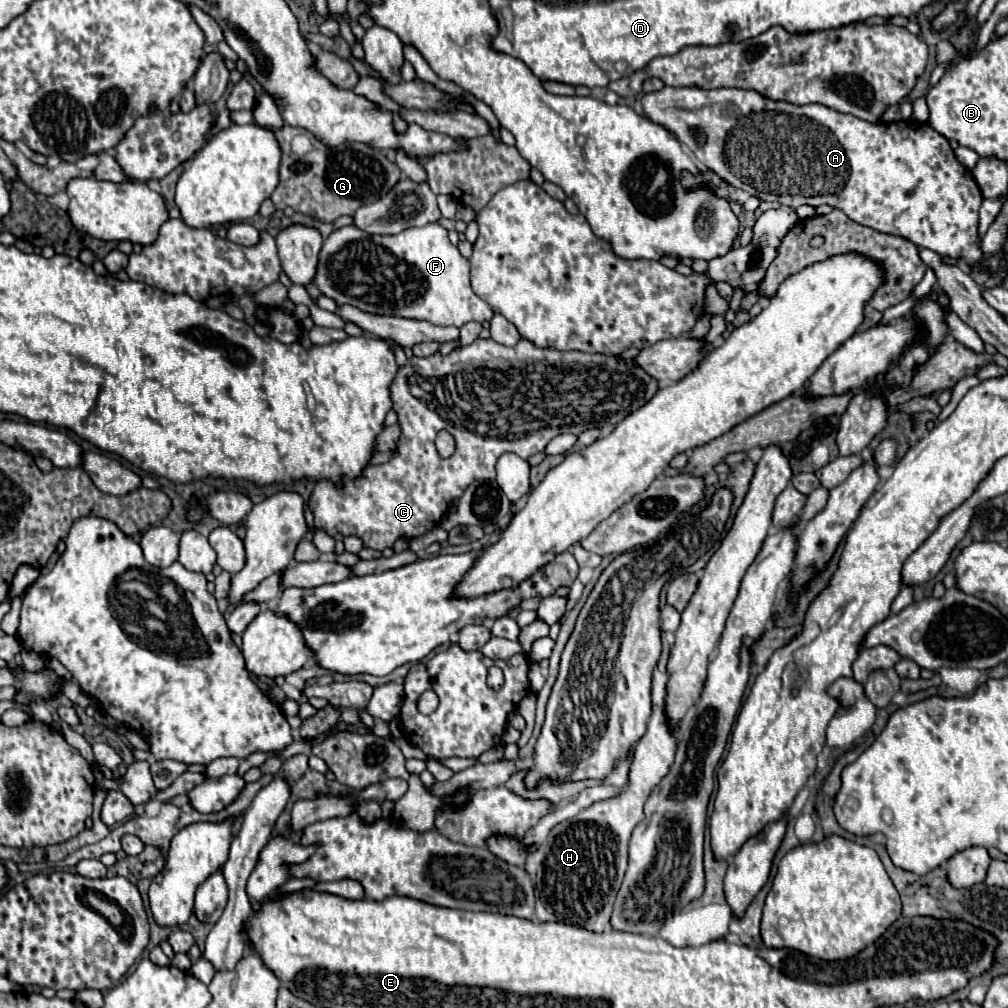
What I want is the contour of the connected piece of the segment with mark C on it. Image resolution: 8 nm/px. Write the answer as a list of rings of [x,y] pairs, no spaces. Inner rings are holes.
[[[475,339],[471,345],[451,351],[447,357],[441,353],[413,357],[397,371],[389,387],[393,411],[397,413],[401,427],[395,455],[383,465],[367,465],[361,471],[361,477],[341,477],[339,483],[327,479],[317,481],[309,499],[309,507],[315,513],[315,527],[329,535],[355,535],[363,541],[363,547],[377,551],[393,547],[401,537],[419,537],[441,523],[449,505],[461,497],[469,483],[477,479],[493,479],[495,463],[503,453],[515,453],[527,459],[543,451],[545,445],[561,433],[581,435],[583,431],[603,427],[605,423],[617,425],[629,413],[643,407],[657,389],[657,381],[633,361],[601,353],[591,355],[581,351],[541,349],[525,339],[515,347],[499,345],[493,339]],[[443,429],[455,437],[457,445],[449,459],[441,459],[433,443]]]

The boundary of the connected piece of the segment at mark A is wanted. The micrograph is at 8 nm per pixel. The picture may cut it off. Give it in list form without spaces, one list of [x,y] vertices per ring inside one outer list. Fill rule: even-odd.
[[[663,87],[661,91],[647,93],[641,103],[651,121],[675,133],[675,137],[705,165],[707,145],[719,143],[721,129],[725,129],[725,163],[735,177],[749,183],[763,201],[777,201],[791,209],[801,205],[831,205],[841,209],[859,225],[887,235],[905,237],[917,247],[927,247],[943,257],[965,261],[965,265],[979,267],[987,275],[997,273],[997,269],[983,267],[979,239],[979,209],[983,201],[981,189],[971,171],[957,161],[949,141],[927,123],[913,123],[913,119],[899,123],[869,123],[855,115],[833,111],[825,105],[793,105],[787,101],[773,101],[753,89],[735,87]],[[699,135],[705,135],[705,143],[699,143]]]

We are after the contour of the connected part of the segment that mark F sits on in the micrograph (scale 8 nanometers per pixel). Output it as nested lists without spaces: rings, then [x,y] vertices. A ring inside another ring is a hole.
[[[429,223],[425,227],[411,227],[399,235],[367,235],[365,231],[349,225],[333,231],[329,239],[323,243],[319,253],[319,267],[315,275],[315,285],[321,293],[337,305],[353,305],[365,313],[373,315],[395,315],[395,317],[411,317],[425,319],[435,325],[455,325],[461,327],[469,321],[491,321],[493,309],[487,301],[477,297],[471,289],[471,265],[459,253],[455,245],[451,245],[447,229],[439,223]]]

